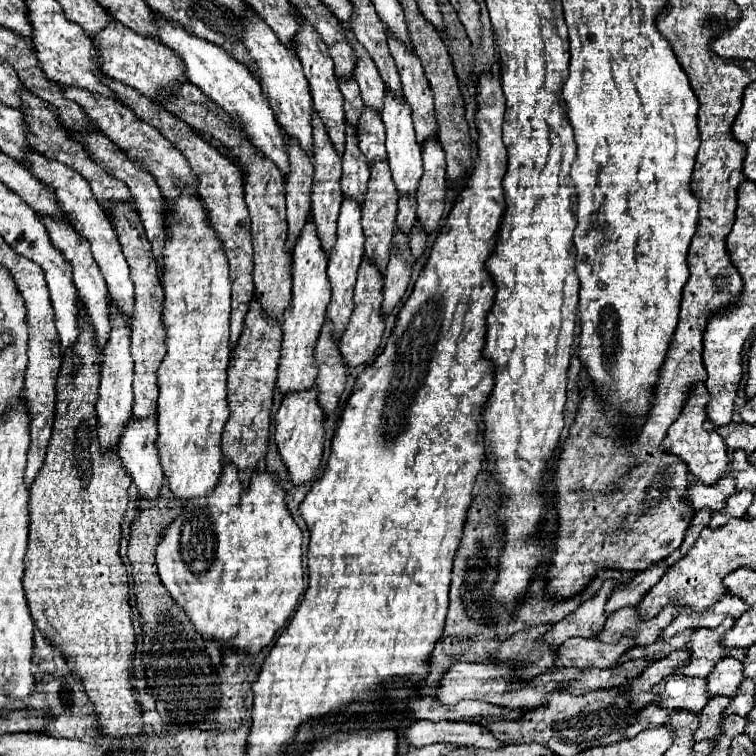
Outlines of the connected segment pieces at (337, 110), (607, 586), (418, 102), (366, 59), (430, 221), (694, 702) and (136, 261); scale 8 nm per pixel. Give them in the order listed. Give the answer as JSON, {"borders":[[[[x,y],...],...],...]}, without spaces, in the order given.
{"borders":[[[[302,20],[302,28],[300,28],[300,34],[296,36],[296,42],[298,42],[298,58],[302,62],[302,68],[304,68],[304,74],[310,82],[310,92],[312,92],[312,100],[314,100],[314,110],[318,114],[318,118],[322,118],[326,130],[328,130],[328,136],[336,148],[336,152],[342,156],[344,154],[344,144],[346,144],[346,122],[344,122],[344,96],[338,88],[338,80],[334,78],[334,66],[332,66],[332,58],[328,54],[328,48],[326,44],[322,42],[320,34],[306,22]]],[[[612,579],[606,580],[590,600],[582,602],[572,614],[556,622],[554,628],[544,634],[544,640],[550,646],[562,646],[568,638],[574,638],[574,636],[596,638],[604,630],[604,624],[608,618],[604,606],[612,591],[621,584]]],[[[388,32],[388,46],[402,78],[404,98],[412,108],[416,140],[418,144],[424,144],[426,140],[436,138],[438,134],[438,122],[434,116],[434,98],[432,98],[430,84],[424,76],[420,60],[414,54],[410,54],[398,40],[394,40],[390,32]]],[[[342,22],[342,26],[344,26],[346,34],[348,34],[348,40],[350,40],[352,48],[356,50],[356,56],[358,56],[354,80],[356,80],[358,86],[360,86],[362,100],[364,100],[364,104],[370,106],[372,110],[382,112],[382,108],[384,108],[384,98],[386,98],[386,90],[388,90],[388,88],[386,88],[384,80],[380,78],[378,68],[374,66],[372,58],[370,58],[370,56],[366,54],[366,50],[356,42],[356,38],[354,38],[354,34],[352,34],[352,30],[350,30],[350,24],[344,24],[344,22]]],[[[432,140],[422,146],[424,174],[416,192],[416,216],[422,228],[430,234],[440,225],[444,214],[448,190],[446,182],[446,160],[442,146]]],[[[674,674],[658,684],[658,700],[664,708],[684,708],[700,712],[710,700],[710,694],[706,690],[706,678]]],[[[120,204],[112,212],[112,224],[118,234],[122,252],[130,264],[130,276],[134,282],[134,292],[136,292],[136,308],[134,308],[134,318],[132,318],[132,358],[134,358],[134,418],[150,418],[158,414],[158,368],[160,362],[166,354],[166,328],[162,324],[162,304],[164,304],[164,290],[158,280],[158,268],[156,260],[152,254],[152,246],[144,234],[144,226],[136,212]]]]}

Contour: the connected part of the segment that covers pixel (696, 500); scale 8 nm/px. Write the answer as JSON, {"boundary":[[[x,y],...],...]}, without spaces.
{"boundary":[[[732,476],[722,478],[722,482],[716,482],[714,486],[706,486],[702,482],[692,482],[688,486],[688,500],[692,502],[692,508],[702,510],[708,508],[712,512],[718,512],[726,506],[728,496],[732,496],[736,492],[736,480]]]}

